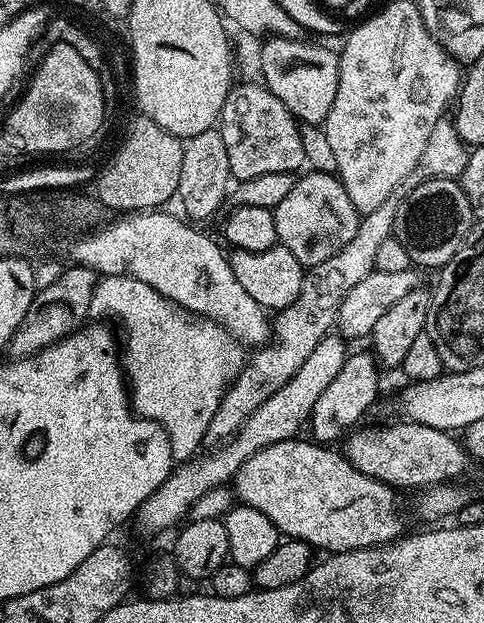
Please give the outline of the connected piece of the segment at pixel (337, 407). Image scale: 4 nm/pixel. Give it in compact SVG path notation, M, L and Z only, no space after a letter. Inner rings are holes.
M371 350L356 351L345 358L342 369L330 385L318 397L310 416L311 438L315 442L325 445L335 444L343 440L348 432L357 426L356 421L363 417L368 411L368 406L376 399L376 390L380 387L380 372L377 360ZM356 423L356 424L355 424Z

